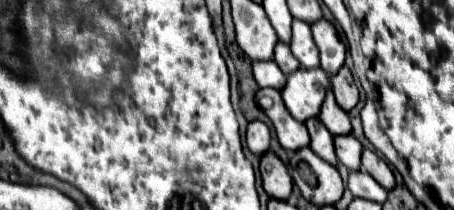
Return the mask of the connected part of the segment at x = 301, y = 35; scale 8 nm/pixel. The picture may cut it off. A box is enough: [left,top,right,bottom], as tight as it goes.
[292,20,320,68]

